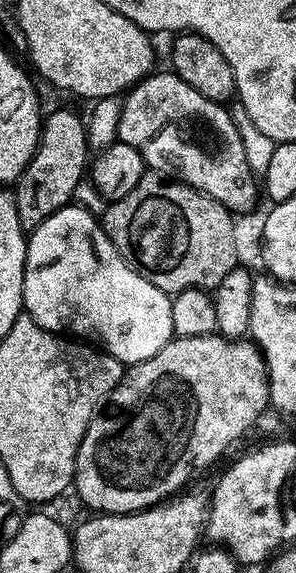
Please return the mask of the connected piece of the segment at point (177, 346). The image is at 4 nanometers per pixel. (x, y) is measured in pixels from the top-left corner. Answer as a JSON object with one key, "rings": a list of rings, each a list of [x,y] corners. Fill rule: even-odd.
{"rings":[[[217,332],[208,335],[196,335],[195,337],[171,337],[170,342],[152,359],[144,359],[140,363],[129,366],[123,372],[118,386],[107,395],[104,407],[99,408],[92,420],[88,423],[88,431],[80,443],[80,451],[76,455],[74,464],[73,492],[78,492],[78,497],[95,514],[127,514],[138,513],[150,506],[156,506],[173,498],[179,491],[185,490],[191,484],[190,476],[197,469],[206,469],[233,441],[238,441],[258,421],[258,416],[270,405],[270,380],[266,377],[266,360],[262,358],[262,352],[250,339],[231,339],[219,335]]]}

